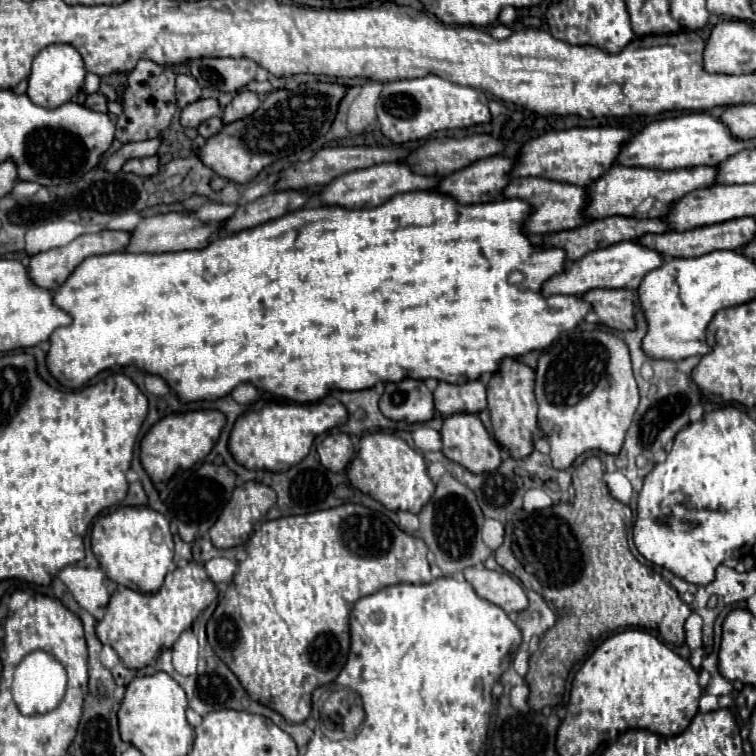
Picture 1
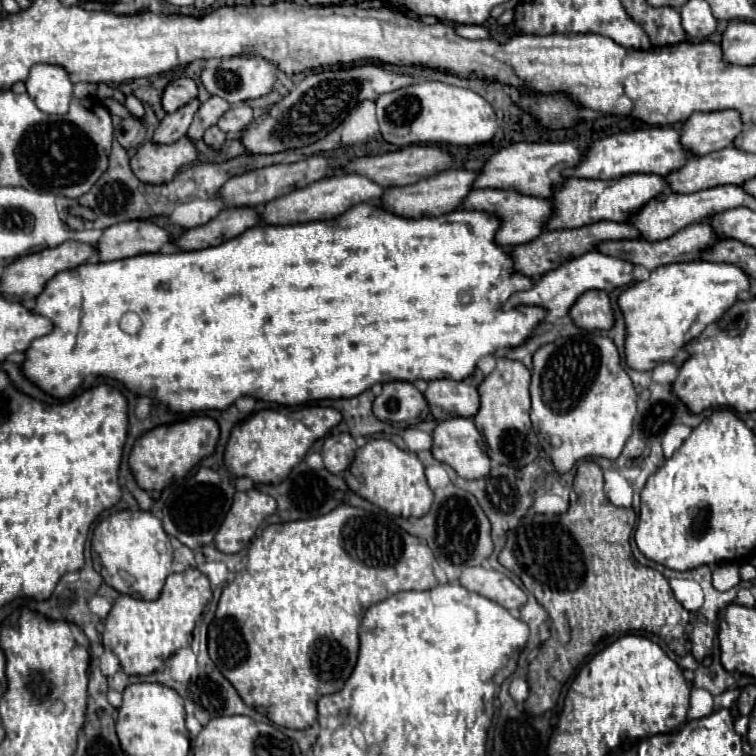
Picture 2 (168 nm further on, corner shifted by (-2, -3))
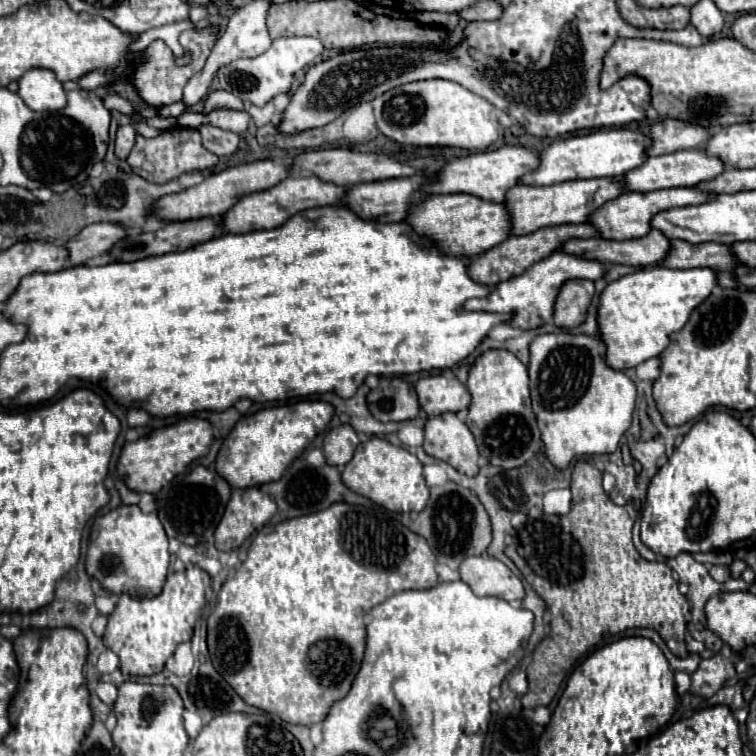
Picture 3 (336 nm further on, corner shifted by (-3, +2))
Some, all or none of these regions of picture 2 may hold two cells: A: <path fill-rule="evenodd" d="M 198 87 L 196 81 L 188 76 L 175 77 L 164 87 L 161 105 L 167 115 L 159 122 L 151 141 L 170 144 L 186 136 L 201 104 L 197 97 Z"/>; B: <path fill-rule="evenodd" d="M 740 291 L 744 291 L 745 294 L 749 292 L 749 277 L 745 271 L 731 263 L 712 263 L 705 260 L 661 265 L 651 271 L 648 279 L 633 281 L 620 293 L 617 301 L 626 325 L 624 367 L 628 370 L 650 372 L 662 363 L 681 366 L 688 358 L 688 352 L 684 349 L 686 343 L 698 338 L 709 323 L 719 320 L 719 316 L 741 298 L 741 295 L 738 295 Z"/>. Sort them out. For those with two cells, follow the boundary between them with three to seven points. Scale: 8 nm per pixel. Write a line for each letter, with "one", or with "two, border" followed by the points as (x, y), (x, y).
A: two, border (197, 97), (190, 99), (167, 114)
B: one

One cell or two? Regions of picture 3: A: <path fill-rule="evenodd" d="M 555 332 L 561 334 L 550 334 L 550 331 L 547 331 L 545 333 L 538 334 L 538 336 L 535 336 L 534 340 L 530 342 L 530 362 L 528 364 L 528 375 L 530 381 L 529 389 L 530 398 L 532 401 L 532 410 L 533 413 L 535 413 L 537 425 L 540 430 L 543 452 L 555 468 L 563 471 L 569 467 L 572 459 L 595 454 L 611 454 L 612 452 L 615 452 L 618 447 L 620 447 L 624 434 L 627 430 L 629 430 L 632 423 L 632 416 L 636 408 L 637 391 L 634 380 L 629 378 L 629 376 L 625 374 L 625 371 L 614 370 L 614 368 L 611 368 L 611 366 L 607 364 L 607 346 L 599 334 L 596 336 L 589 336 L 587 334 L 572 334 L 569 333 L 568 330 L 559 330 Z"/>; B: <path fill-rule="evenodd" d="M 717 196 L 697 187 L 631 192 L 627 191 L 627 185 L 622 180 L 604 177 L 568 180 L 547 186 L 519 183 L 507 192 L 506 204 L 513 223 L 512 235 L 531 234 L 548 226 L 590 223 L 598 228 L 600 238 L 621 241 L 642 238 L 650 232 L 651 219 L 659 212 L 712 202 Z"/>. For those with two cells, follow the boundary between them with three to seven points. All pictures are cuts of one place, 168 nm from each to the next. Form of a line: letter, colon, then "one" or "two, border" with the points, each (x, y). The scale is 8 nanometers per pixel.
A: one
B: two, border (626, 191), (623, 191), (599, 207), (588, 218), (589, 222)

